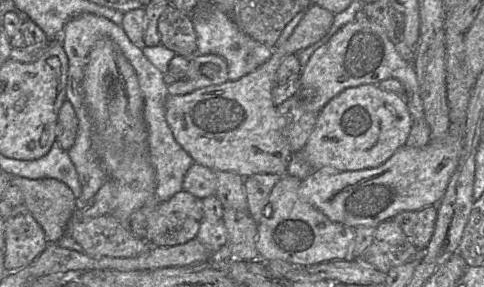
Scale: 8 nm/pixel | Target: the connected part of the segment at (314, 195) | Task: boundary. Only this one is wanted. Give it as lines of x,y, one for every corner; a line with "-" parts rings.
450,122
450,134
443,140
422,147
404,145
377,167
354,171
313,170
302,179
299,195
331,221
353,228
376,228
400,212
419,210
440,202
458,166
463,135
464,125

